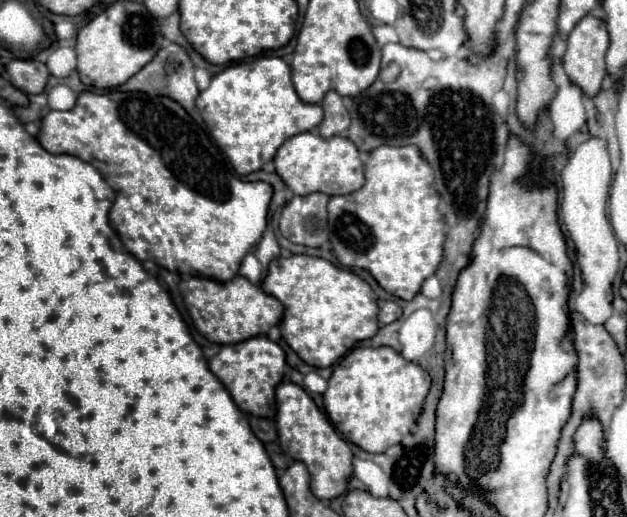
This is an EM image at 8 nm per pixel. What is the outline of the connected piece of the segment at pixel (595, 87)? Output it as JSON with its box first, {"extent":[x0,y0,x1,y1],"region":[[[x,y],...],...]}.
{"extent":[564,16,608,98],"region":[[[586,16],[582,18],[574,30],[568,34],[568,40],[566,40],[568,48],[566,48],[566,54],[564,54],[564,72],[566,76],[582,88],[582,92],[588,96],[588,98],[594,98],[598,92],[600,92],[600,86],[602,86],[602,80],[606,76],[606,62],[604,62],[604,56],[606,56],[606,50],[608,50],[608,30],[606,30],[606,24],[600,20],[600,18],[594,18],[594,16]]]}

